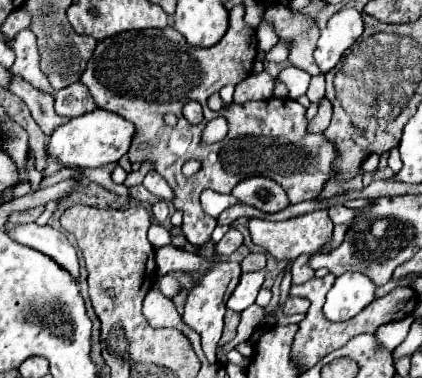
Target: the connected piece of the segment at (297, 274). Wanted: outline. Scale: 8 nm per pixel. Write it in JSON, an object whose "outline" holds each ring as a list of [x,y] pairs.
{"outline":[[[302,254],[292,262],[292,284],[304,284],[314,276],[314,270],[308,264],[308,256]]]}

